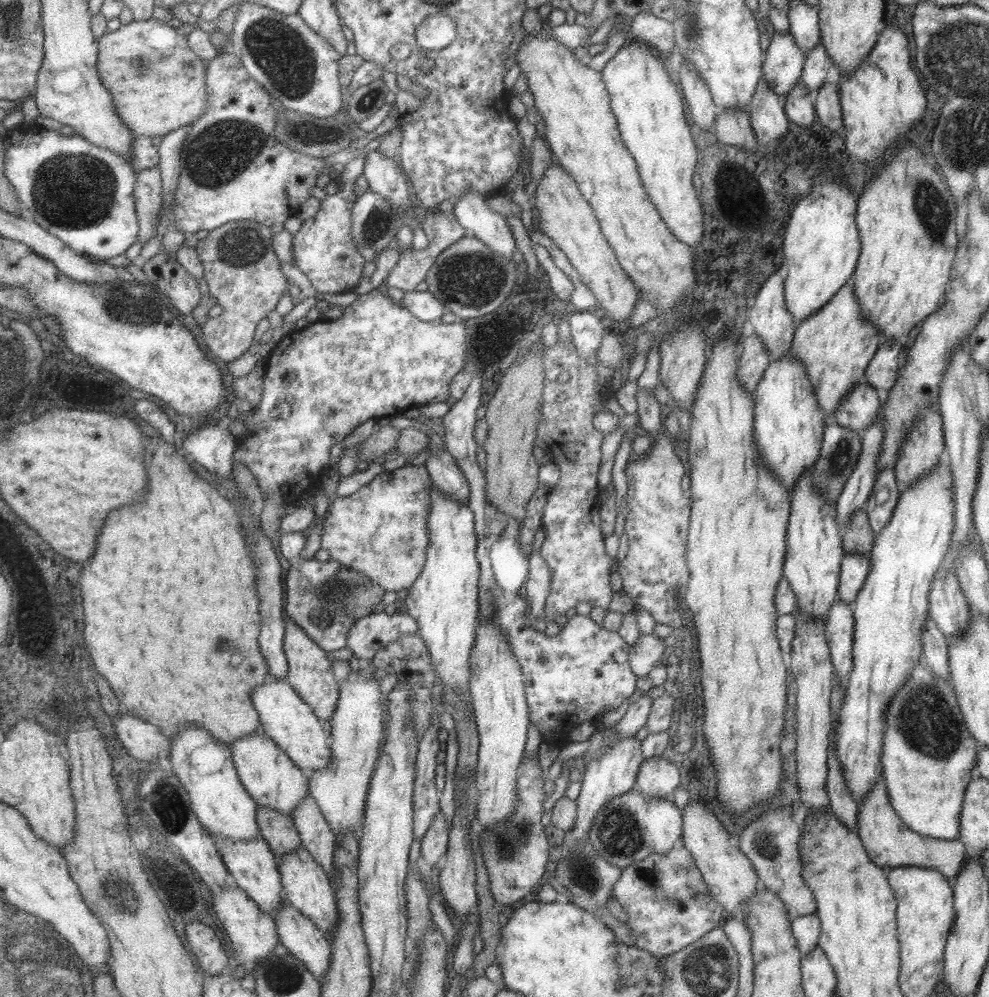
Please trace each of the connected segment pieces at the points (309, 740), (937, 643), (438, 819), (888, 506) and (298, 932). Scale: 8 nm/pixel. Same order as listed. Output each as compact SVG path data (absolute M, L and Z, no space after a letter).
M269 676L266 683L252 692L253 702L259 711L264 732L276 742L298 767L306 773L323 769L331 762L330 737L325 734L320 720L312 707L296 693L294 688L284 679Z
M927 616L921 625L921 658L930 666L935 676L949 682L947 664L946 636L938 630L937 625Z
M439 811L433 816L429 828L425 830L421 839L420 859L424 859L430 864L434 871L437 870L443 859L443 854L447 850L448 831L449 826Z
M885 468L876 474L869 498L864 502L868 523L876 535L887 524L899 496L894 472Z
M286 900L285 904L280 906L279 913L272 917L280 945L287 947L318 980L327 976L328 966L332 962L332 944L327 942L316 923Z

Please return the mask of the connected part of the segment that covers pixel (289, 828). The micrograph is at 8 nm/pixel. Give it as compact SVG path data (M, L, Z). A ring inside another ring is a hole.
M259 805L257 819L260 820L261 836L269 844L277 860L282 854L301 848L297 830L290 817L269 810L269 806Z

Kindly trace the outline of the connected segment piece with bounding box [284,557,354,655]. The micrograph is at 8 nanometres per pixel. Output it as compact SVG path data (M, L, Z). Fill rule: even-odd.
M299 557L291 560L284 576L285 598L287 598L287 601L285 601L285 614L297 626L300 626L301 630L304 630L305 634L308 634L308 637L316 642L317 646L321 647L321 650L337 650L343 655L345 654L346 632L353 624L354 618L347 617L341 603L337 605L336 602L324 600L322 596L318 596L314 592L317 587L320 587L335 574L337 568L341 568L341 564L335 560L323 562L314 558L301 559Z

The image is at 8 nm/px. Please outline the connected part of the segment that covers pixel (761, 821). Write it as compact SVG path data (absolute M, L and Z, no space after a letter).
M773 806L762 812L761 816L749 822L743 830L738 832L737 848L751 863L758 880L763 888L774 892L785 907L789 918L795 915L811 914L815 910L812 891L805 886L801 879L801 865L799 850L799 828L793 822L793 809Z

